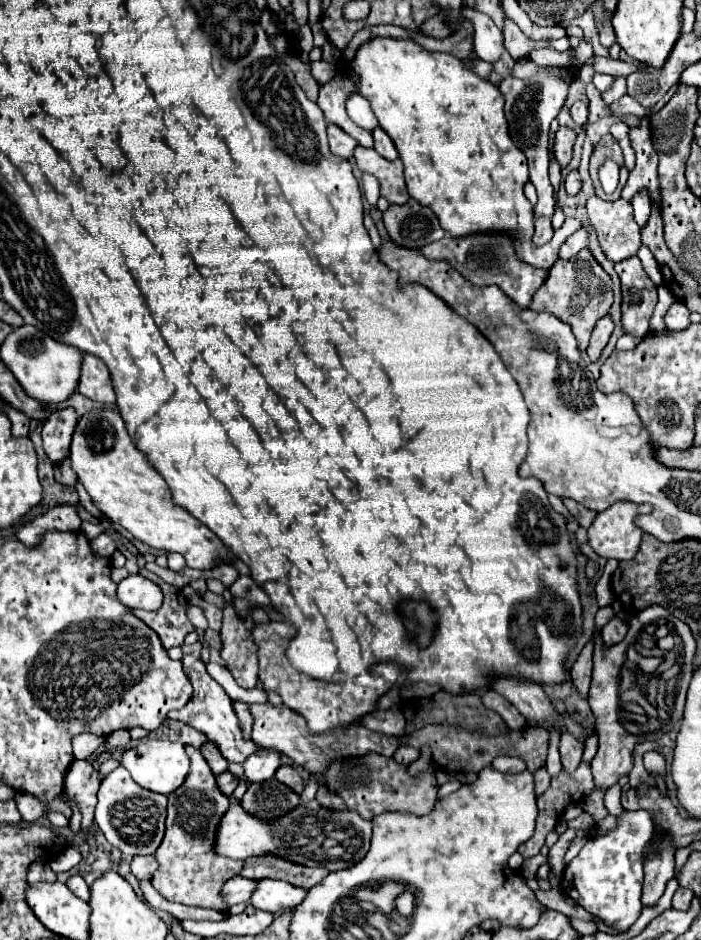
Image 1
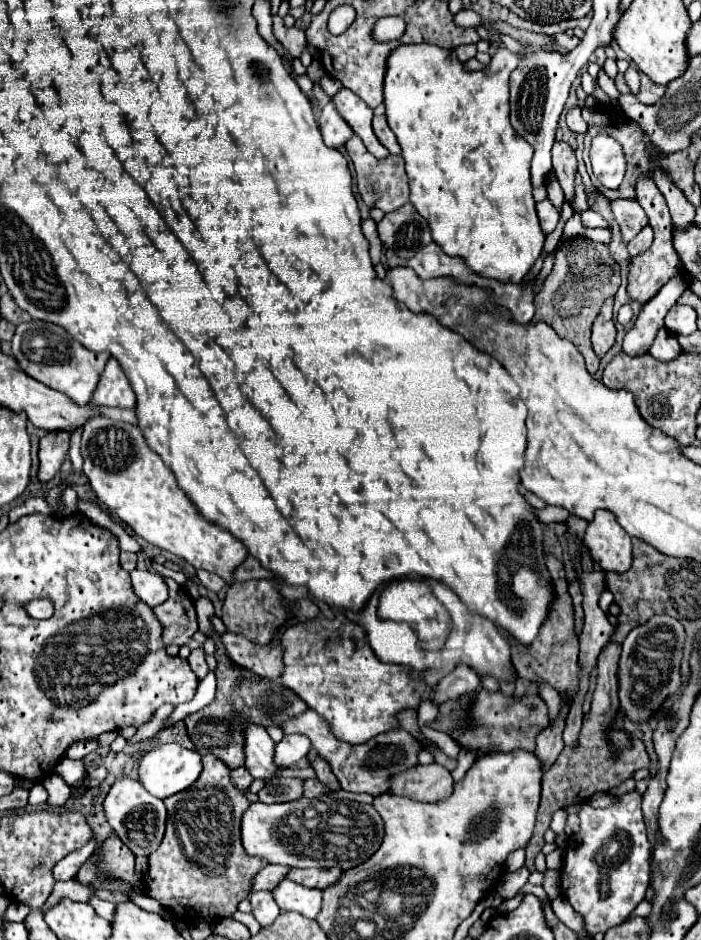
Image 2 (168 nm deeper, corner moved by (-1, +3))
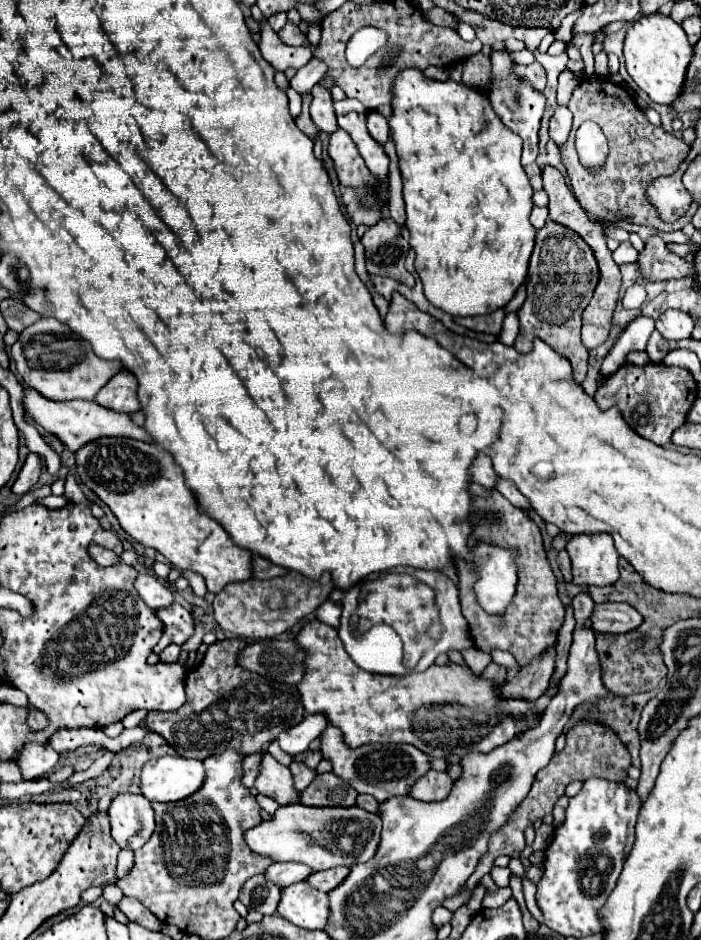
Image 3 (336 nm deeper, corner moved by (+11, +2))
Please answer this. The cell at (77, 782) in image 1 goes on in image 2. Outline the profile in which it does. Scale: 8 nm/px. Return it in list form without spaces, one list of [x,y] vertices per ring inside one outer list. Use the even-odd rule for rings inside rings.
[[[62,758],[62,762],[58,762],[54,766],[54,772],[60,774],[68,784],[74,784],[76,780],[80,780],[84,776],[84,762],[82,760],[70,760],[70,758]]]

